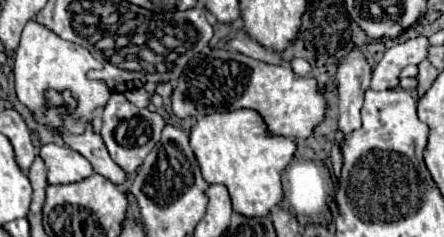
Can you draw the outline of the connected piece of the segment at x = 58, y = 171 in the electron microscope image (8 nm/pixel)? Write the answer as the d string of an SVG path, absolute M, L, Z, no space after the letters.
M41 145L39 157L47 165L47 179L51 185L59 183L77 183L93 173L91 163L71 147L59 147L59 145Z

